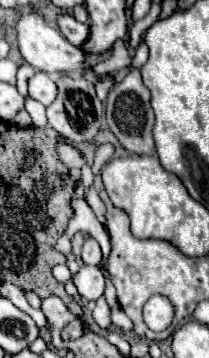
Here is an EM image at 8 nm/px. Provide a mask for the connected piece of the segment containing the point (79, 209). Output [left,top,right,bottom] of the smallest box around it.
[66,184,110,270]

